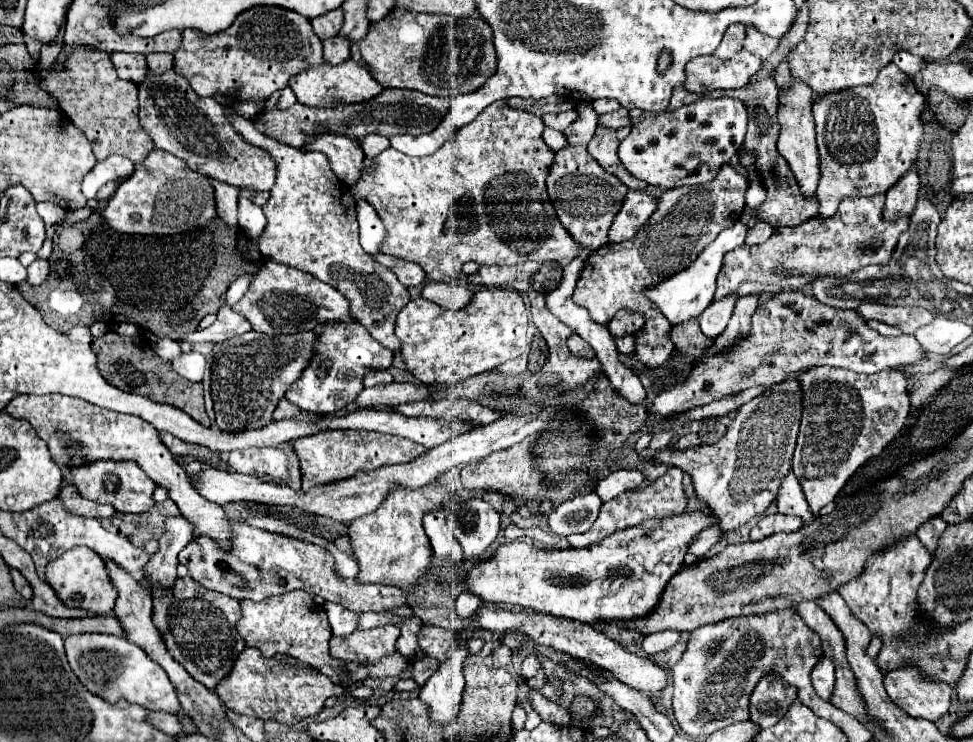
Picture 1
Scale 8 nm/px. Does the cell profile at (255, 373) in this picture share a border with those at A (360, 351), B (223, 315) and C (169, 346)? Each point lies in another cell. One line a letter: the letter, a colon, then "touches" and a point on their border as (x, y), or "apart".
A: touches (307, 365)
B: touches (232, 336)
C: apart

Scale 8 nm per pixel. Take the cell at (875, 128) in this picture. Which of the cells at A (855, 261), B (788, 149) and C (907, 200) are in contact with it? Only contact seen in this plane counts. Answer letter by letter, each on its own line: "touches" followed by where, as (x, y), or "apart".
A: touches (850, 197)
B: touches (816, 147)
C: touches (898, 180)

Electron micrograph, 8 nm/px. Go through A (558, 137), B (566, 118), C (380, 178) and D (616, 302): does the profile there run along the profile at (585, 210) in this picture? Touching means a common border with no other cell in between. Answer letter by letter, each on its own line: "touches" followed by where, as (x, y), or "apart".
A: touches (566, 144)
B: touches (573, 121)
C: touches (556, 212)
D: touches (600, 247)

